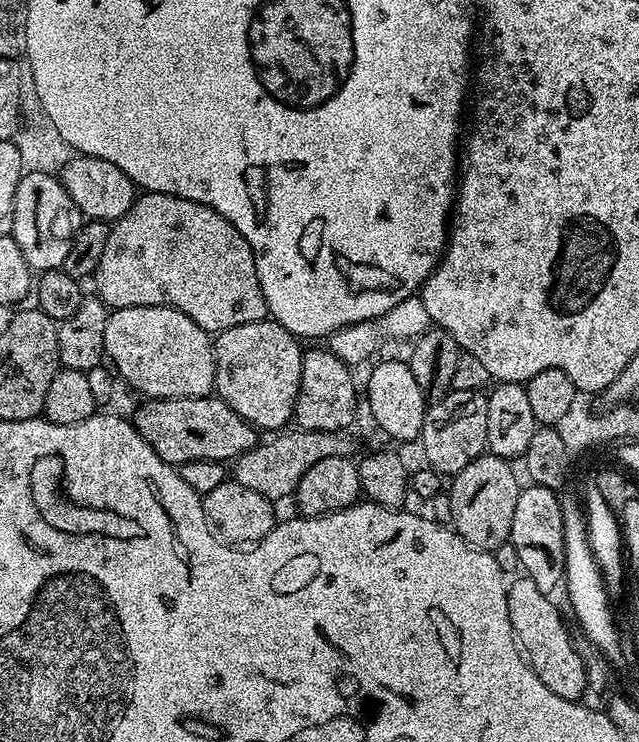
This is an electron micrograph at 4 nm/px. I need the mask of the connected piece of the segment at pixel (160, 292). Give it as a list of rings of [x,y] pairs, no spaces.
[[[165,192],[137,195],[130,210],[109,227],[106,250],[98,269],[104,284],[112,284],[113,309],[130,306],[162,306],[173,308],[193,320],[203,332],[219,334],[230,326],[258,322],[268,316],[266,298],[258,282],[254,254],[242,234],[218,210],[208,204],[171,196]]]

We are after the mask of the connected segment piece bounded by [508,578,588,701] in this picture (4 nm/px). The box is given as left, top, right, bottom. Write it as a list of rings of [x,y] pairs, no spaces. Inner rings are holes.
[[[527,578],[511,581],[508,584],[508,609],[512,632],[516,636],[517,645],[529,666],[538,674],[538,678],[554,694],[567,700],[579,701],[588,688],[588,679],[584,669],[584,660],[574,650],[572,632],[564,625],[560,612],[551,604],[549,597],[534,582]]]

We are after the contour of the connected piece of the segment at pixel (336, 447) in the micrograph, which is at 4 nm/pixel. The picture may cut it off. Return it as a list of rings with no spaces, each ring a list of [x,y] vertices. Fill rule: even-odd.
[[[292,431],[277,435],[272,438],[277,440],[272,440],[269,444],[257,443],[255,448],[237,456],[230,468],[236,483],[255,490],[257,494],[262,494],[270,501],[286,498],[295,493],[302,474],[306,474],[306,470],[310,470],[314,462],[331,456],[352,456],[355,453],[355,442],[344,432]]]

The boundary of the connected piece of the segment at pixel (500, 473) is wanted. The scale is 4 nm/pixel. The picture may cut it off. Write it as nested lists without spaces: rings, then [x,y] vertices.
[[[485,454],[474,458],[466,470],[451,477],[452,489],[446,495],[452,507],[451,527],[470,546],[484,552],[495,553],[498,546],[509,543],[514,526],[514,510],[518,506],[518,494],[522,487],[516,481],[516,472],[509,461],[501,456]]]

